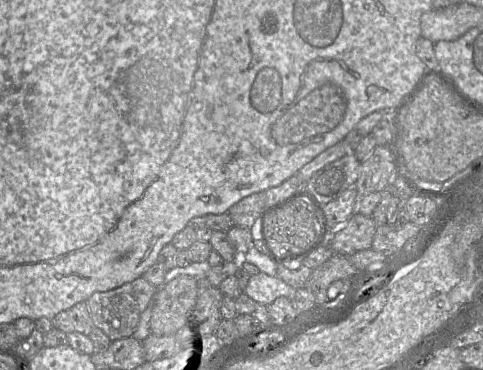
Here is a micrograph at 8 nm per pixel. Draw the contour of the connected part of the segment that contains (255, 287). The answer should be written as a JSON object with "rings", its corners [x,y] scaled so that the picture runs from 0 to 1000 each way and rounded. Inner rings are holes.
{"rings":[[[536,735],[520,746],[507,778],[507,795],[526,814],[555,827],[582,800],[596,803],[607,814],[611,784],[576,746],[557,746]]]}

